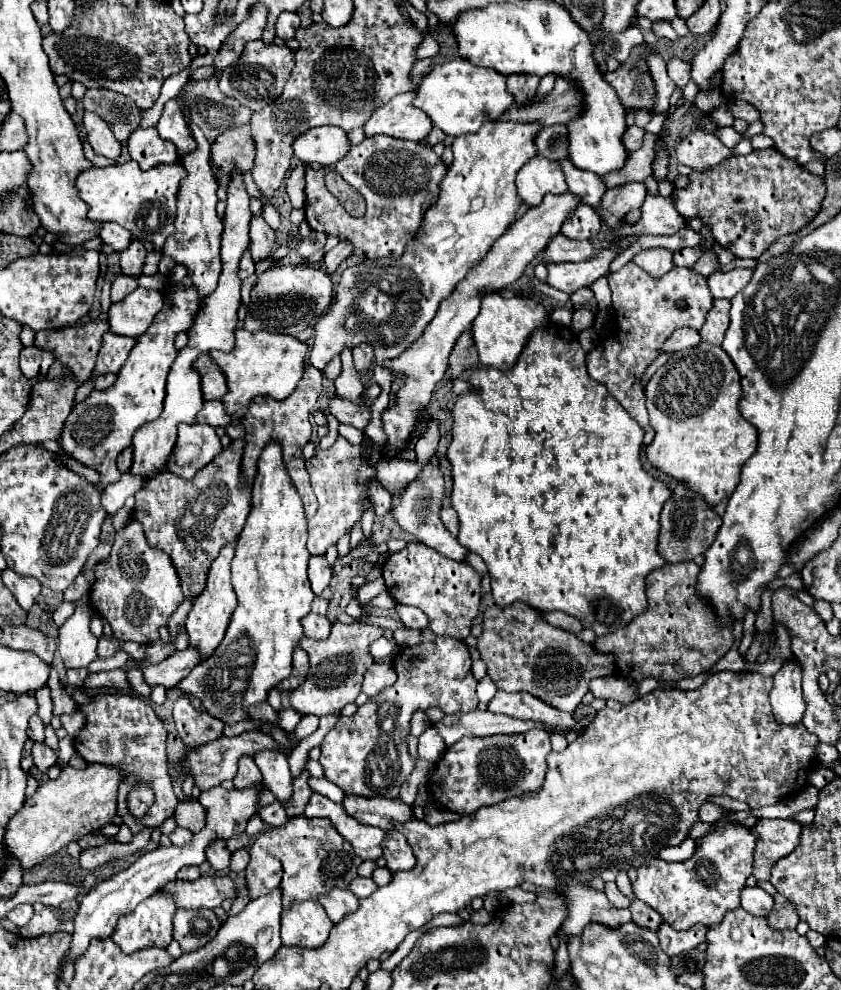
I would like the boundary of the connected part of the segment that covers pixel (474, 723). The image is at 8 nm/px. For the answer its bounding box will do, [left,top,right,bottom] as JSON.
[434,711,546,745]

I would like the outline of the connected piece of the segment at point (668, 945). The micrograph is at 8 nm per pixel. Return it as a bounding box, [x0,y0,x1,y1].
[658,923,706,957]

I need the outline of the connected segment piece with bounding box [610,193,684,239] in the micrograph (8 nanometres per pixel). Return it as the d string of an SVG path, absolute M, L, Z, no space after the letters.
M648 193L642 207L642 215L634 225L622 225L611 232L611 238L619 239L630 235L674 235L682 229L684 219L676 213L670 197Z

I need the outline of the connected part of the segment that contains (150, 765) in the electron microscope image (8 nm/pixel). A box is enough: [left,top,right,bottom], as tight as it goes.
[74,695,178,835]

